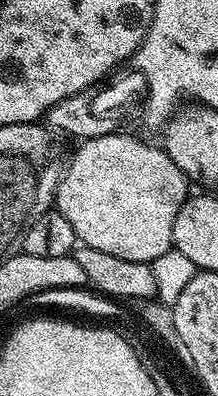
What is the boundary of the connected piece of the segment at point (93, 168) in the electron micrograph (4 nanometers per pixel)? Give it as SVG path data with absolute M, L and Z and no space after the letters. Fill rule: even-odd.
M105 131L99 137L86 138L80 144L83 146L62 170L54 208L73 223L73 231L82 244L97 247L97 251L106 251L108 255L117 255L117 259L158 261L172 252L173 219L177 219L177 211L181 211L187 202L189 180L163 147L150 145L127 133L115 132Z

